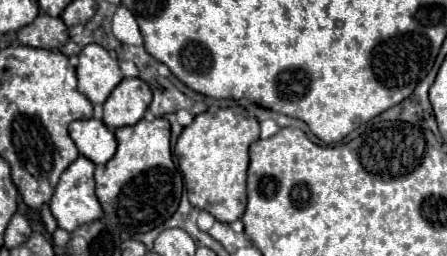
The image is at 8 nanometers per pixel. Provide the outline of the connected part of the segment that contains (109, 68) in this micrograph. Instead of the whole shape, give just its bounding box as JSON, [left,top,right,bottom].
[76,45,124,103]

